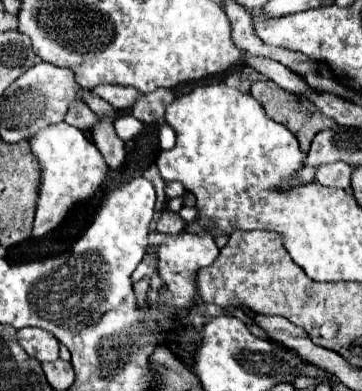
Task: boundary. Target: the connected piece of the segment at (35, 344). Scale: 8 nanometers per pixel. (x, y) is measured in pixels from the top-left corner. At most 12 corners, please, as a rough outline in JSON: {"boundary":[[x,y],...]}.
{"boundary":[[37,327],[17,331],[37,361],[57,361],[59,341]]}

